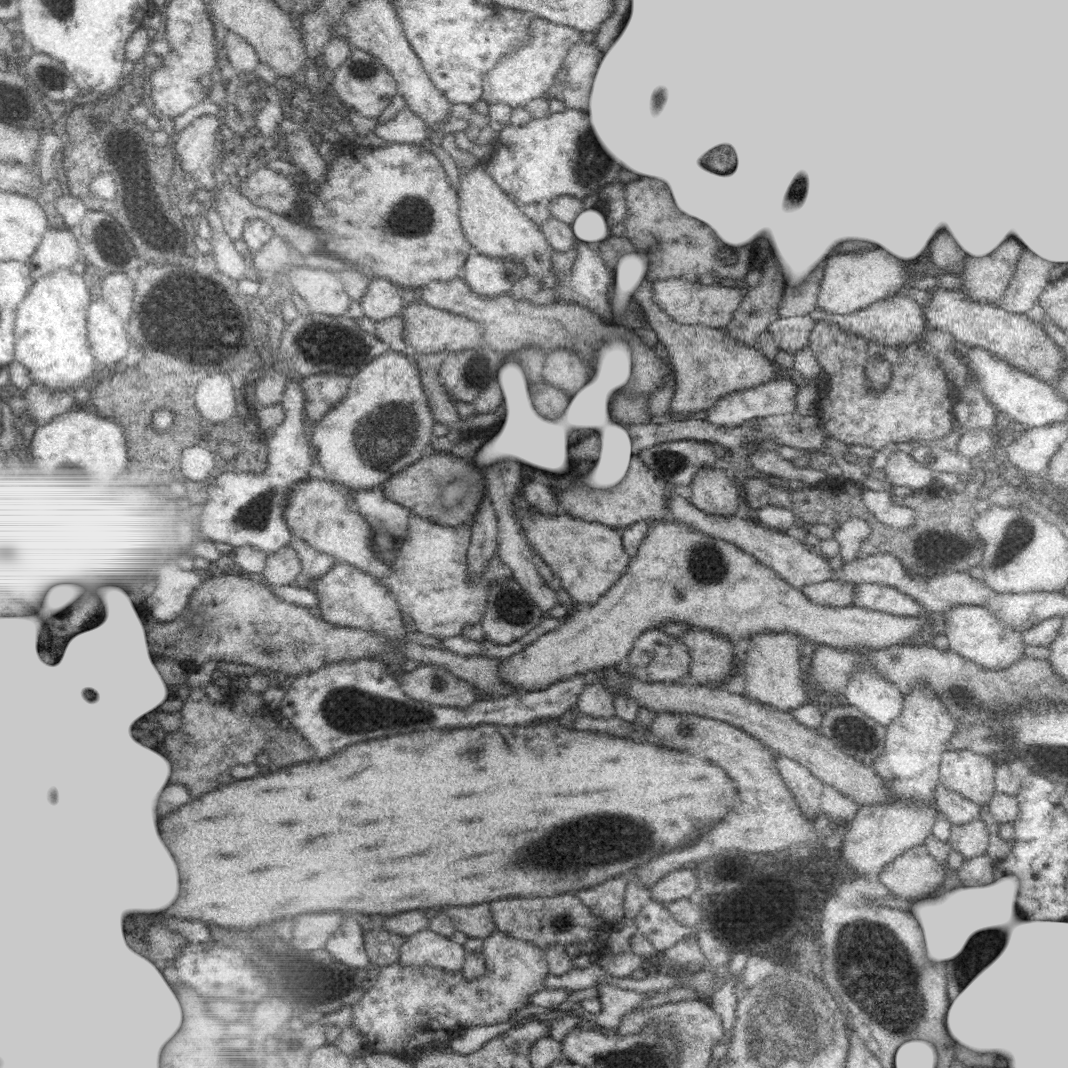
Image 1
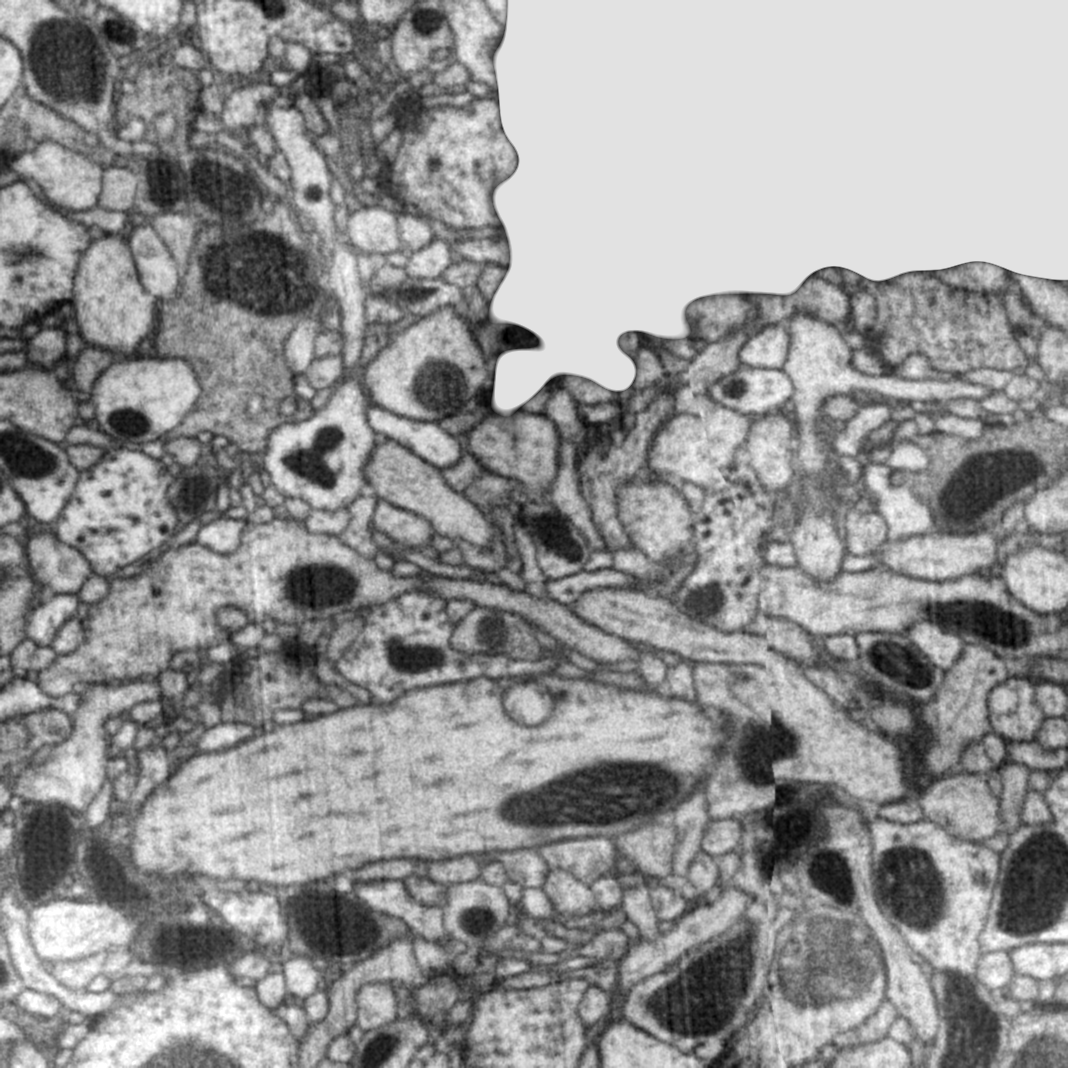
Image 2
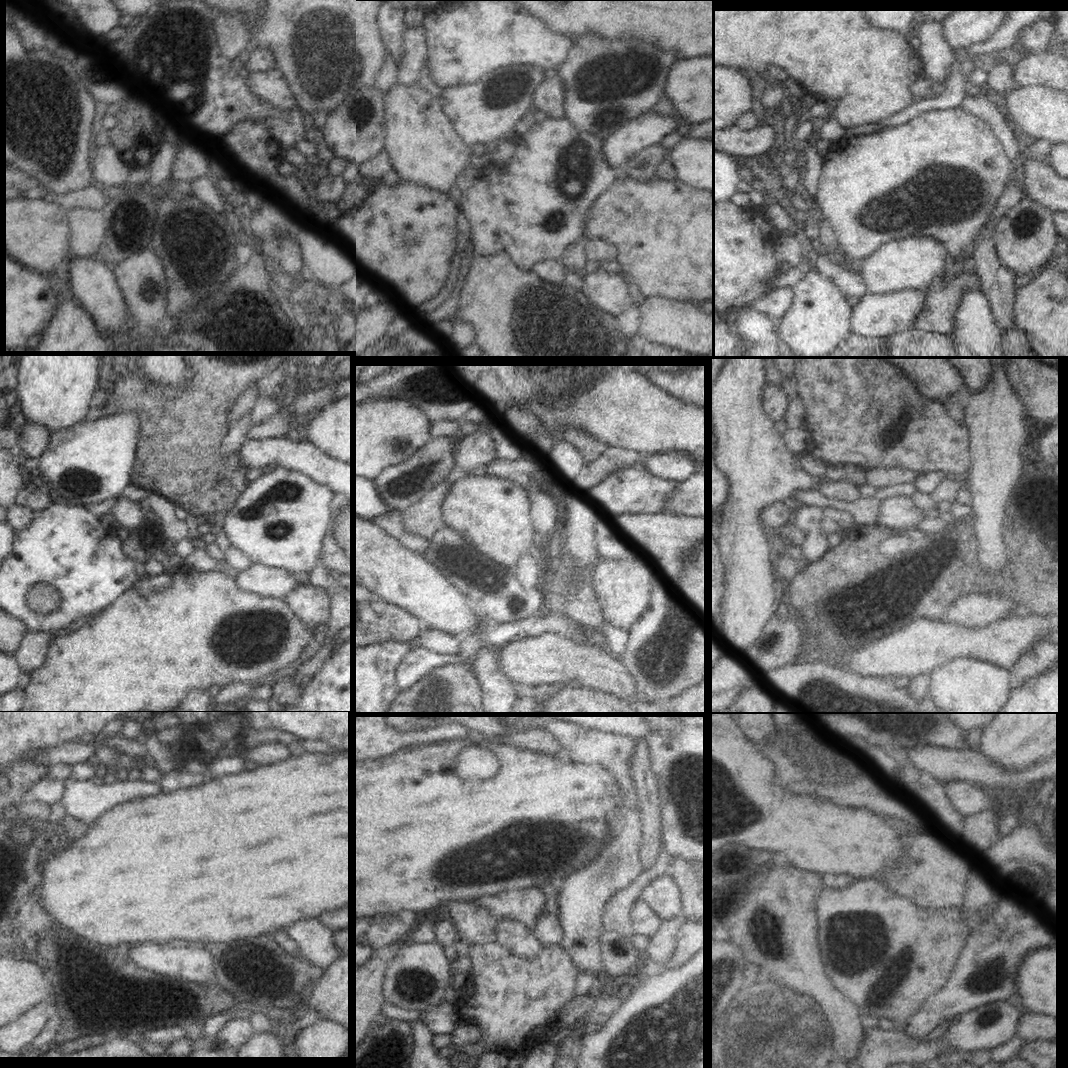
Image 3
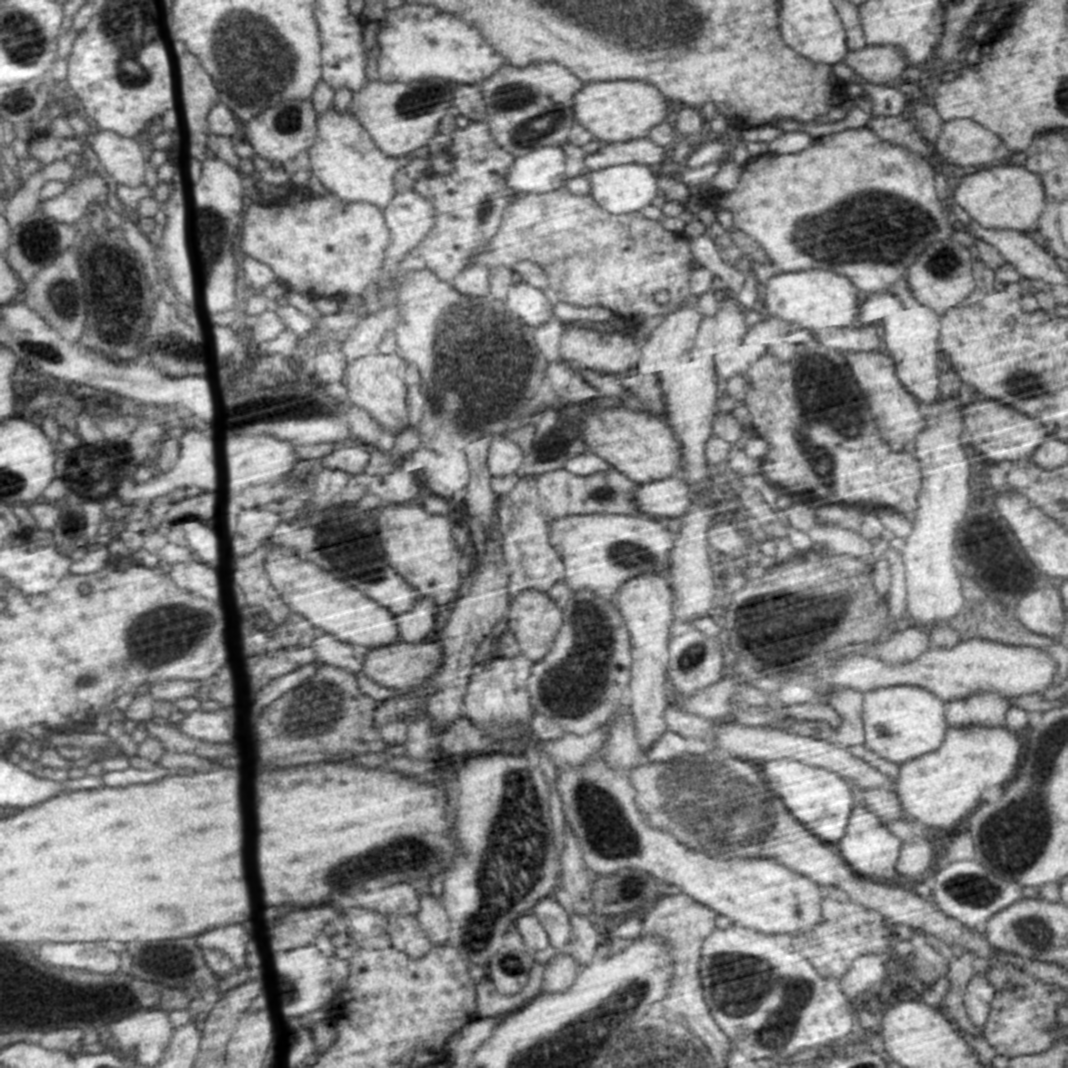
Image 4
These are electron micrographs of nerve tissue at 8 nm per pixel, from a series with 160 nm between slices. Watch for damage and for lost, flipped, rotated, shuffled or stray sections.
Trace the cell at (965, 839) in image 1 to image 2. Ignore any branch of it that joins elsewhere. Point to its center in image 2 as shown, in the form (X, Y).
(1014, 778)

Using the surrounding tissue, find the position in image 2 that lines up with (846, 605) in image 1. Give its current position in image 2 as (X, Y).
(896, 529)

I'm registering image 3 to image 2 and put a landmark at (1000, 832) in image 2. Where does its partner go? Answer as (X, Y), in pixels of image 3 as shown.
(960, 886)

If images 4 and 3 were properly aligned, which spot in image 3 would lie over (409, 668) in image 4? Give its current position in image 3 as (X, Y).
(513, 663)

